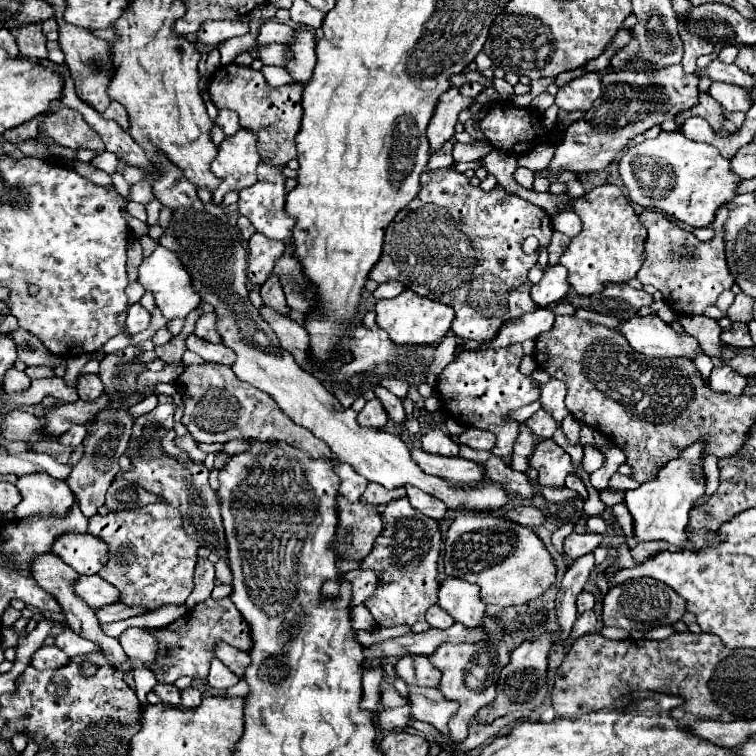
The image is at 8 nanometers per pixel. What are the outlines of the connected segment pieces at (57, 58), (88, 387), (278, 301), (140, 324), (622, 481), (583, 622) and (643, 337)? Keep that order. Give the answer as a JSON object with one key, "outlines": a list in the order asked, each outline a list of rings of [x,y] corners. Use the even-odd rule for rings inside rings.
{"outlines":[[[[48,41],[48,43],[46,43],[46,47],[48,47],[48,59],[50,59],[52,63],[62,65],[62,63],[64,63],[64,55],[62,55],[60,45],[58,45],[56,41]]],[[[84,373],[78,377],[78,397],[84,399],[84,401],[94,401],[98,399],[102,393],[104,393],[104,387],[102,387],[102,381],[98,379],[98,375],[92,375],[92,373]]],[[[270,273],[270,279],[266,279],[266,283],[260,287],[260,295],[264,299],[264,303],[280,313],[288,313],[288,305],[286,305],[286,299],[284,299],[284,291],[282,291],[282,285],[278,283],[278,275]]],[[[140,303],[130,305],[128,319],[126,319],[126,333],[136,335],[136,333],[144,331],[148,325],[150,325],[150,313],[144,307],[140,307]]],[[[614,473],[612,479],[610,479],[610,489],[614,489],[614,491],[628,491],[628,489],[634,489],[634,487],[638,487],[638,485],[640,485],[640,483],[632,481],[630,477],[618,475],[618,473]]],[[[586,611],[586,613],[578,615],[578,619],[576,619],[576,623],[574,623],[572,631],[570,631],[570,637],[578,639],[578,637],[582,637],[586,633],[592,633],[594,627],[596,627],[596,613],[594,611]]],[[[634,315],[618,325],[618,333],[638,353],[650,357],[688,357],[700,351],[698,341],[690,335],[678,335],[658,315]]]]}

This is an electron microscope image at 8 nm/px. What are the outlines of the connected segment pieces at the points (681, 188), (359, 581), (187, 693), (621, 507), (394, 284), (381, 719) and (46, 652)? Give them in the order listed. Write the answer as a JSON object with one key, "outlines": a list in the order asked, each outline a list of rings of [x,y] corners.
{"outlines":[[[[660,131],[658,137],[628,147],[618,161],[618,173],[634,203],[646,209],[658,209],[690,227],[710,225],[716,209],[732,201],[736,183],[740,181],[730,171],[730,161],[714,145],[690,141],[680,131]]],[[[348,571],[344,579],[350,579],[352,583],[352,607],[362,605],[374,591],[378,589],[378,573],[376,571]]],[[[188,687],[188,689],[184,689],[184,691],[182,691],[182,705],[184,705],[184,707],[194,709],[194,707],[198,707],[198,703],[200,703],[200,701],[202,701],[202,693],[200,693],[198,689]]],[[[618,503],[618,505],[614,505],[614,507],[612,507],[612,513],[614,513],[614,517],[616,517],[618,525],[622,527],[624,537],[626,537],[626,525],[634,525],[634,523],[632,523],[632,519],[630,519],[630,511],[628,511],[626,503]]],[[[386,281],[382,285],[378,285],[378,289],[374,291],[374,297],[376,299],[392,299],[392,297],[398,297],[406,287],[398,281]]],[[[406,703],[404,707],[396,707],[396,709],[384,709],[378,713],[378,725],[382,725],[382,729],[392,731],[392,729],[406,729],[410,725],[414,717],[410,715],[410,705]]],[[[44,645],[32,655],[32,667],[40,669],[40,671],[64,667],[68,661],[70,661],[70,657],[56,645]]]]}

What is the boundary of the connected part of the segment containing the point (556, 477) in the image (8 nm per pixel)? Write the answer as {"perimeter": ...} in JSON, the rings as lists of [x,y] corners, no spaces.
{"perimeter":[[[544,439],[536,445],[530,467],[538,471],[538,483],[544,487],[564,487],[564,479],[574,473],[570,455],[552,439]]]}

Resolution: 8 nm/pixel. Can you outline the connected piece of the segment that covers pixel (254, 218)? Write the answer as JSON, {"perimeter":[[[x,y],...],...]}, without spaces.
{"perimeter":[[[260,161],[260,165],[258,165],[258,181],[250,189],[242,189],[240,191],[240,199],[238,199],[238,207],[240,209],[238,211],[244,217],[248,217],[252,221],[252,225],[256,227],[256,231],[264,233],[266,237],[288,241],[290,239],[290,231],[294,227],[294,219],[284,213],[284,199],[286,199],[284,183],[286,183],[286,177],[282,175],[282,169]]]}

